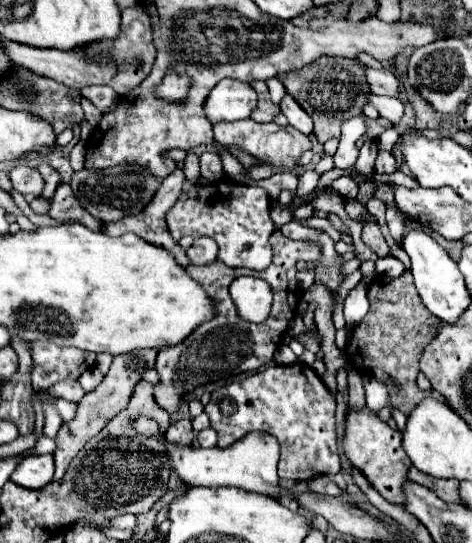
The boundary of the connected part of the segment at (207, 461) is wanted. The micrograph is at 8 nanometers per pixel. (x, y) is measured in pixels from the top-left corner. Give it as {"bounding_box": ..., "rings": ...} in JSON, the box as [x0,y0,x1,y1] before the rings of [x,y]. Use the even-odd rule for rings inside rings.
{"bounding_box":[160,433,280,495],"rings":[[[250,433],[232,447],[226,449],[202,449],[202,447],[184,447],[184,445],[170,445],[164,437],[160,441],[166,447],[166,453],[170,461],[174,463],[174,469],[182,477],[184,483],[188,485],[204,485],[204,487],[242,487],[248,491],[256,493],[266,493],[266,495],[276,495],[280,491],[278,487],[278,457],[280,457],[280,447],[278,441],[272,435],[264,433]]]}

